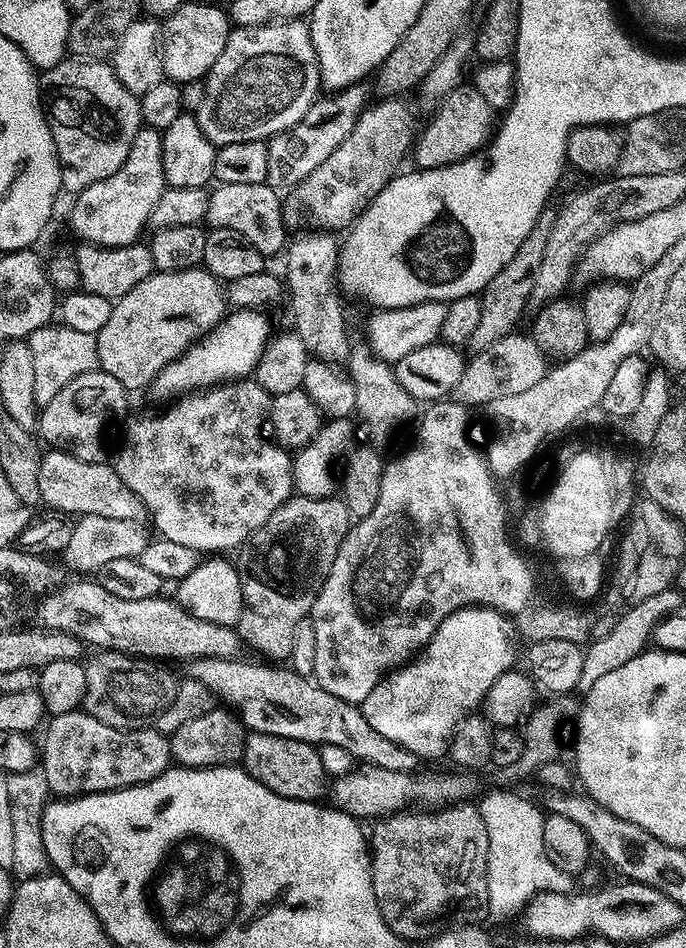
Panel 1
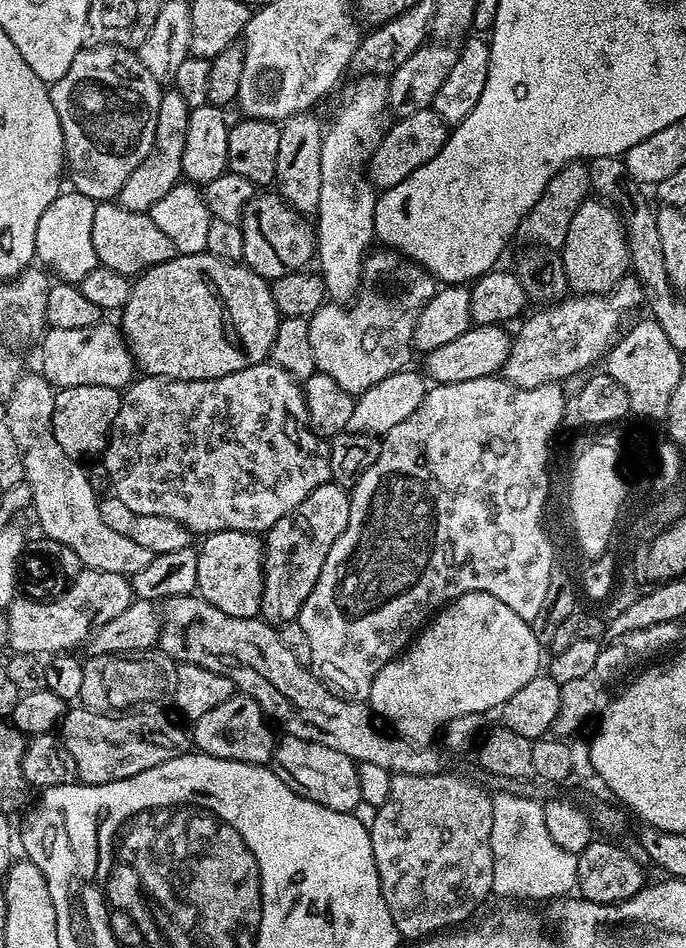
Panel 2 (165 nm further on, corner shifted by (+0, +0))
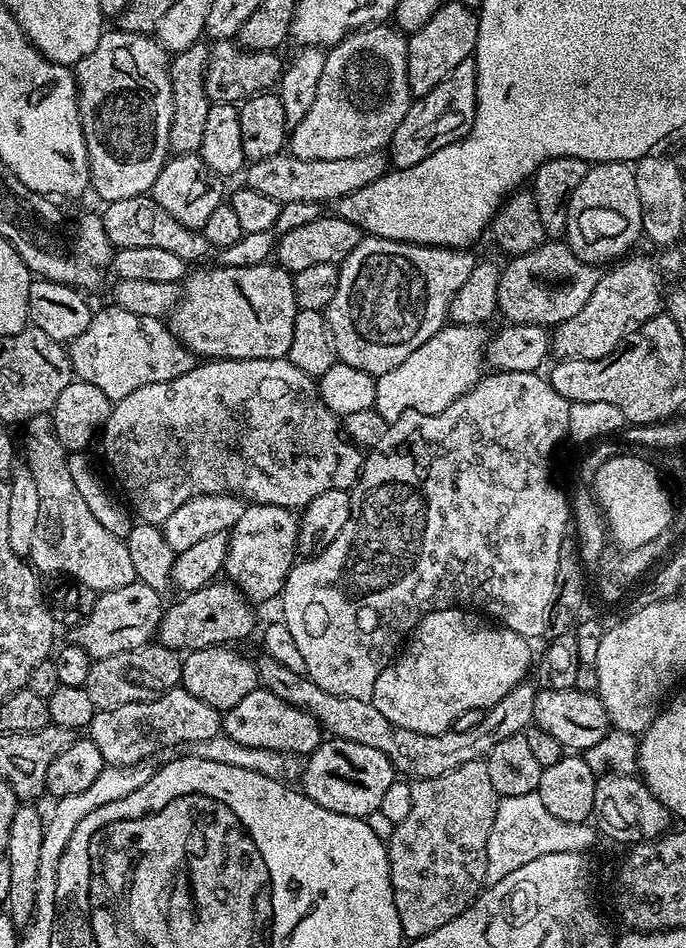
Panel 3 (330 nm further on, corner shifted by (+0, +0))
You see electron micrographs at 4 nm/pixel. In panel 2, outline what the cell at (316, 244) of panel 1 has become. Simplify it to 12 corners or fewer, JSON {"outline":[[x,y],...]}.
{"outline":[[312,112],[283,121],[274,186],[301,215],[321,198],[324,124]]}

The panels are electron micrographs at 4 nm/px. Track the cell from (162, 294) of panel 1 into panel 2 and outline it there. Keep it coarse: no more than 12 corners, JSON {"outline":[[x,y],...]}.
{"outline":[[177,254],[135,277],[137,369],[213,380],[272,355],[272,285]]}

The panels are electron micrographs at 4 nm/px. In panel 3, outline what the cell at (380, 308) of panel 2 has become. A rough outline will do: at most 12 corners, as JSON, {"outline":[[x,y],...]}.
{"outline":[[368,236],[326,309],[337,361],[375,377],[445,327],[478,263]]}

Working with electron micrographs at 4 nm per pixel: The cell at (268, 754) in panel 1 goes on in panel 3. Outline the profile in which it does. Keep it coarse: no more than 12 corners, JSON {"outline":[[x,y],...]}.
{"outline":[[321,739],[298,776],[334,814],[379,813],[398,773],[382,750]]}

